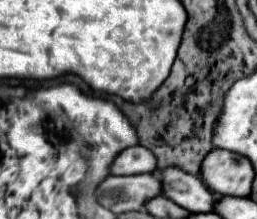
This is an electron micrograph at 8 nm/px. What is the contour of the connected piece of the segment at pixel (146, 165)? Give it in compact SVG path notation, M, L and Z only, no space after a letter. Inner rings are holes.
M133 145L123 149L113 163L109 165L111 175L135 175L135 173L151 173L157 167L157 159L149 149L141 145Z

